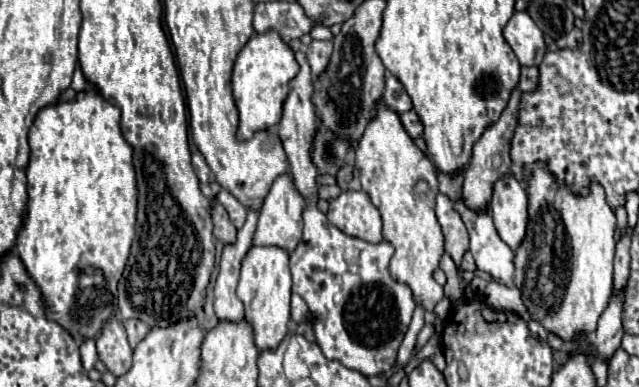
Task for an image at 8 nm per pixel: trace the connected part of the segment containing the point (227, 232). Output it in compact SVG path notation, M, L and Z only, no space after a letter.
M218 201L212 203L212 221L214 221L214 237L224 245L232 245L236 241L236 227L232 225L226 209Z

